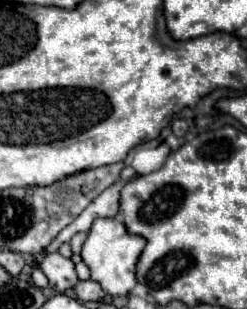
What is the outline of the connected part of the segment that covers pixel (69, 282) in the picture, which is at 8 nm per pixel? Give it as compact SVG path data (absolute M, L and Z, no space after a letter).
M47 253L39 263L39 269L49 279L49 287L55 289L57 293L65 293L67 289L73 289L75 283L79 281L73 261L63 257L61 253Z

